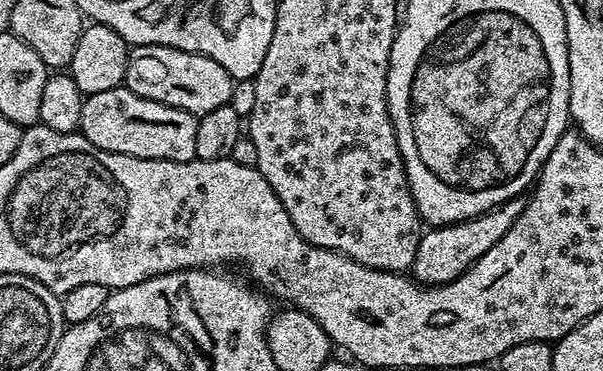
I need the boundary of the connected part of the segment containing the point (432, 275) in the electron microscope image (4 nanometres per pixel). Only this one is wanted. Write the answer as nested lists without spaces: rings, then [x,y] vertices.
[[[525,198],[510,199],[492,211],[477,215],[475,219],[423,230],[412,268],[413,278],[427,287],[439,287],[456,281],[456,277],[460,277],[477,259],[484,257],[484,253],[488,253],[488,249],[492,249],[492,245],[496,245],[496,241],[500,241],[500,237],[504,237],[508,229],[512,229],[512,221],[516,221],[516,217],[524,213],[525,204]]]

